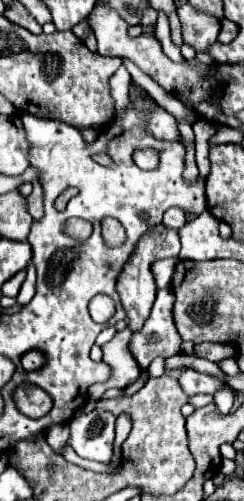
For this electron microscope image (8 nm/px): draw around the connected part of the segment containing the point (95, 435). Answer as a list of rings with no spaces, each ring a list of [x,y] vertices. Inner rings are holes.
[[[94,409],[70,421],[70,447],[84,459],[108,463],[112,457],[116,417],[106,409]]]

